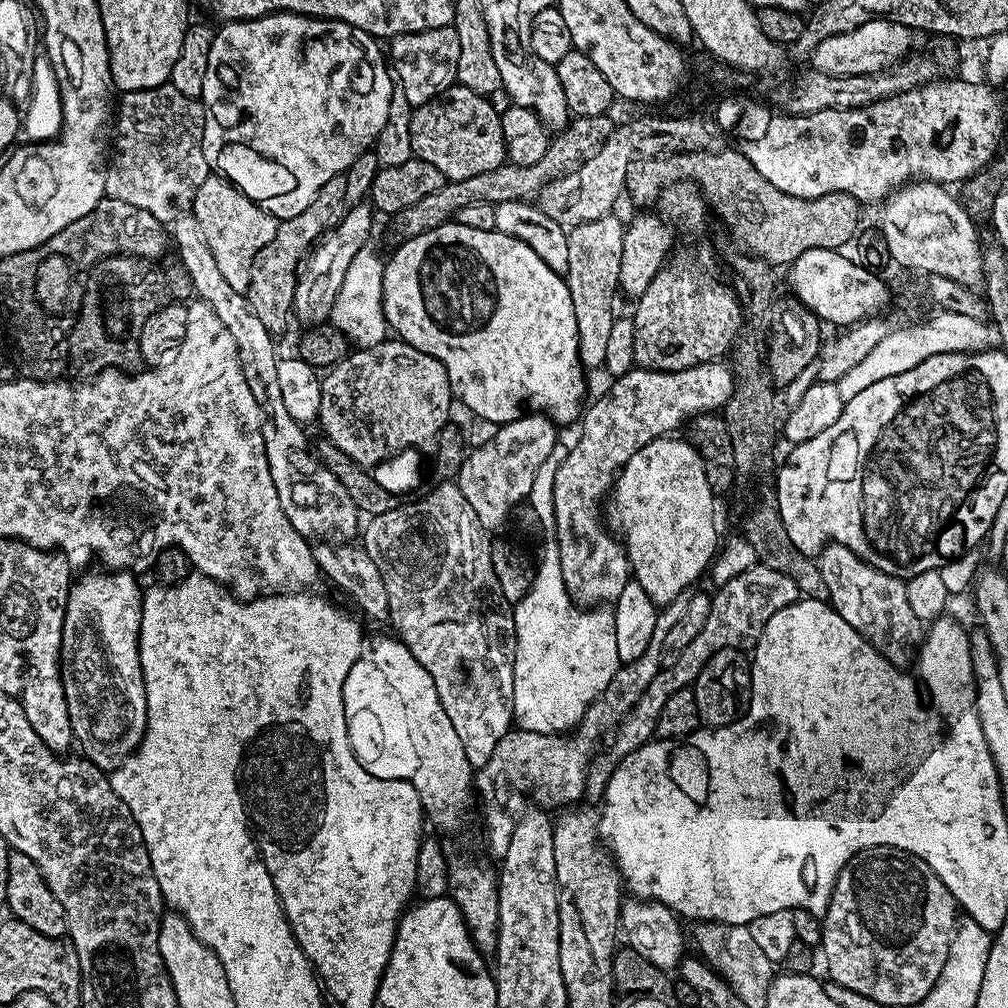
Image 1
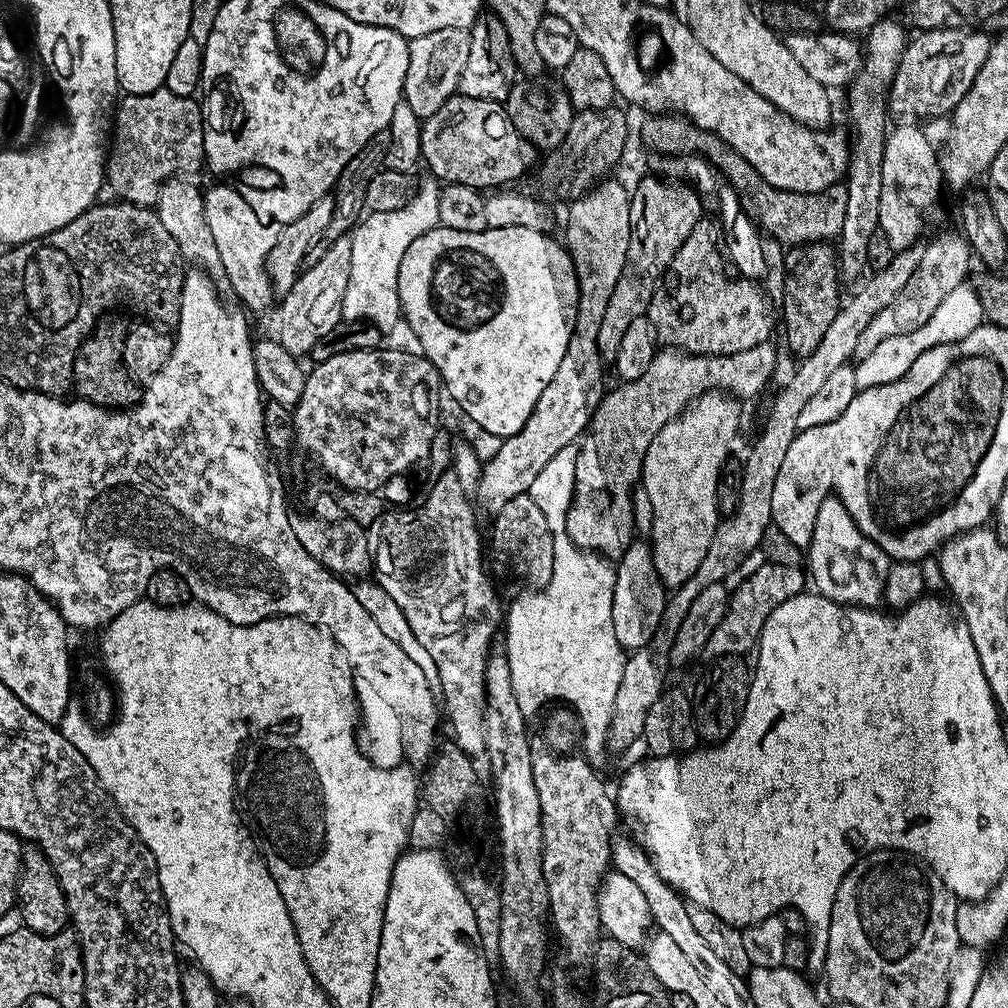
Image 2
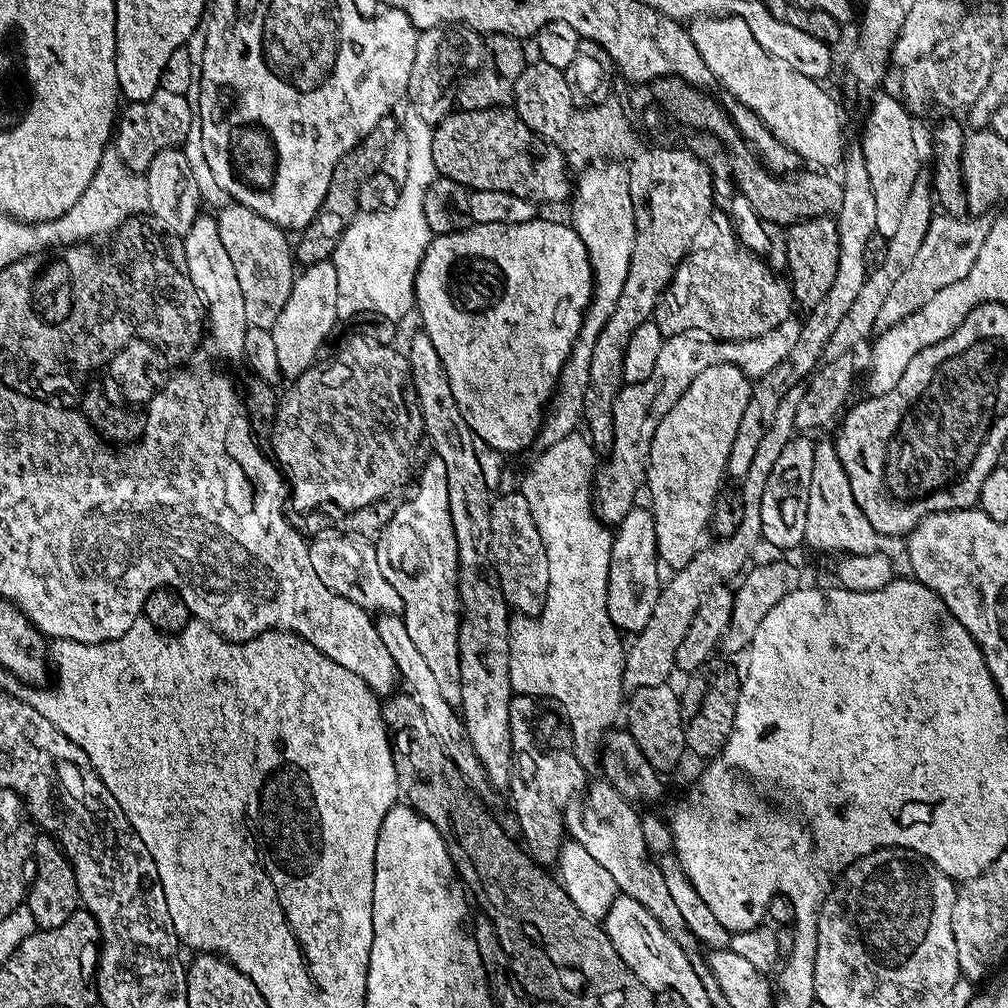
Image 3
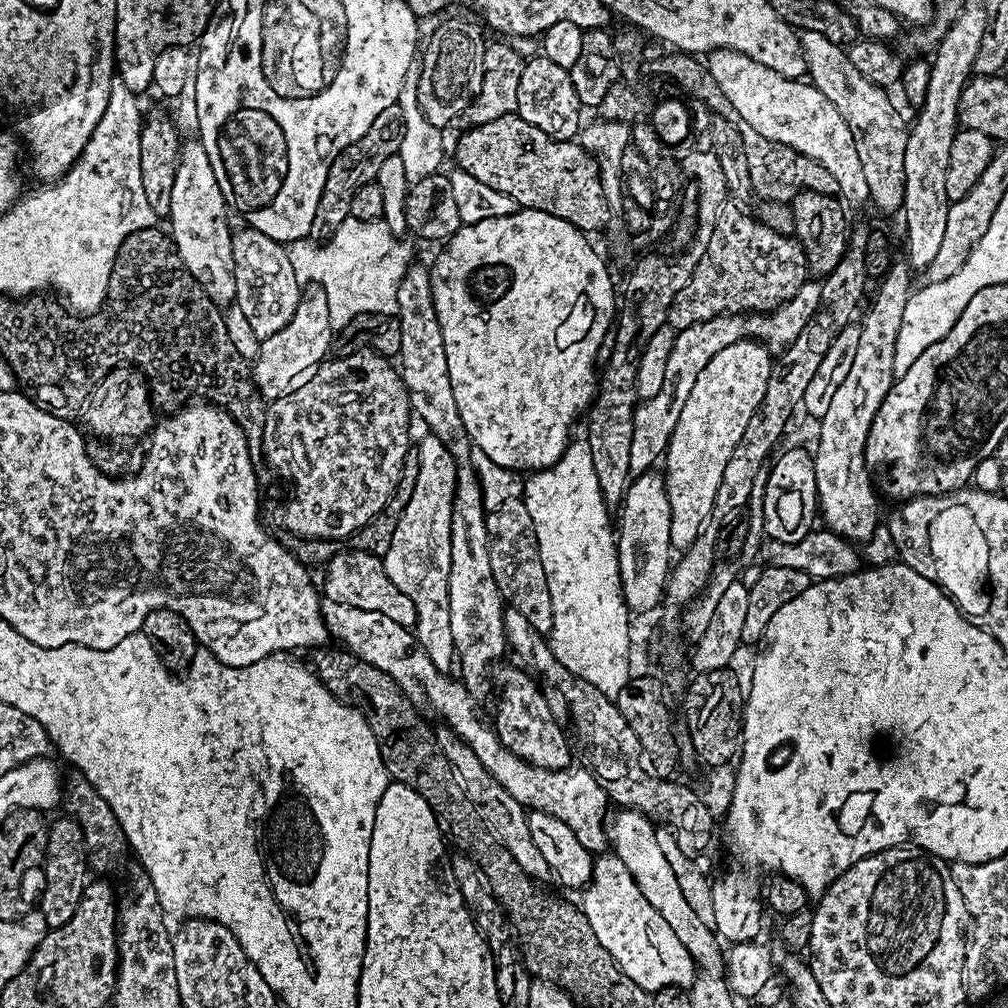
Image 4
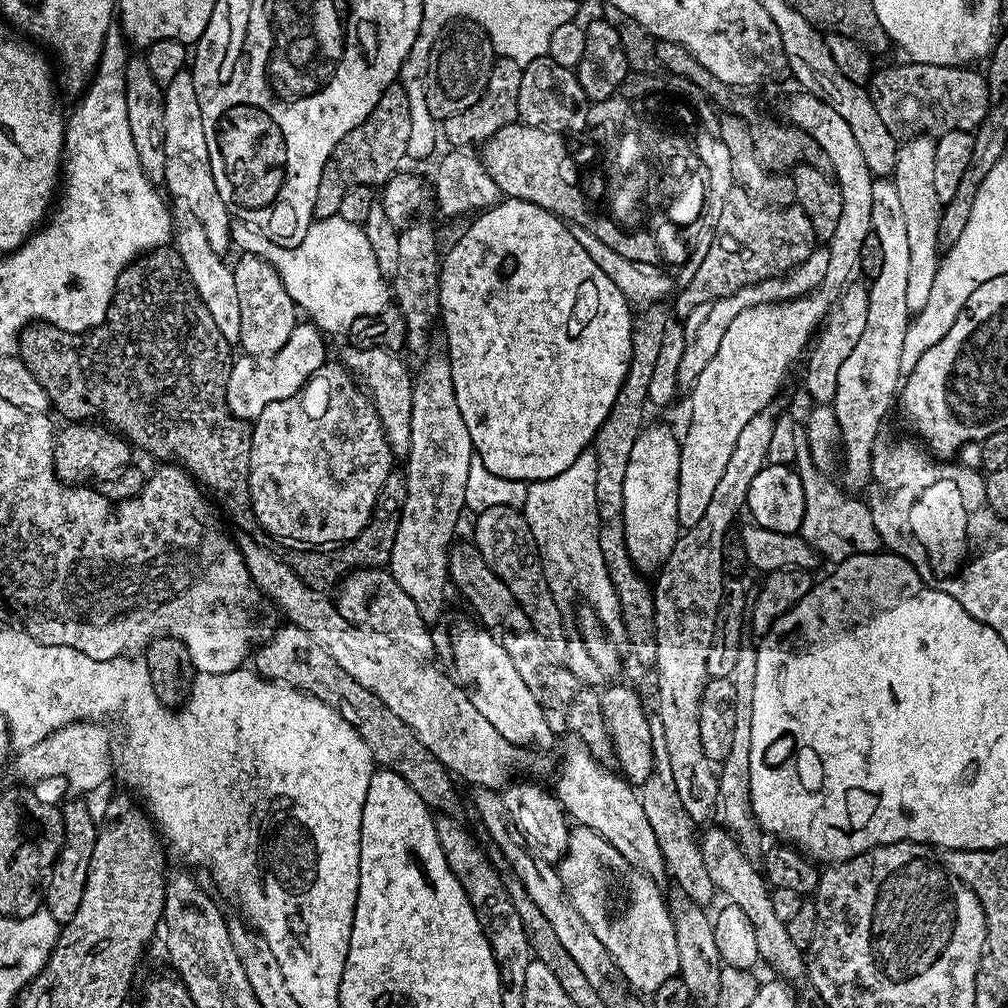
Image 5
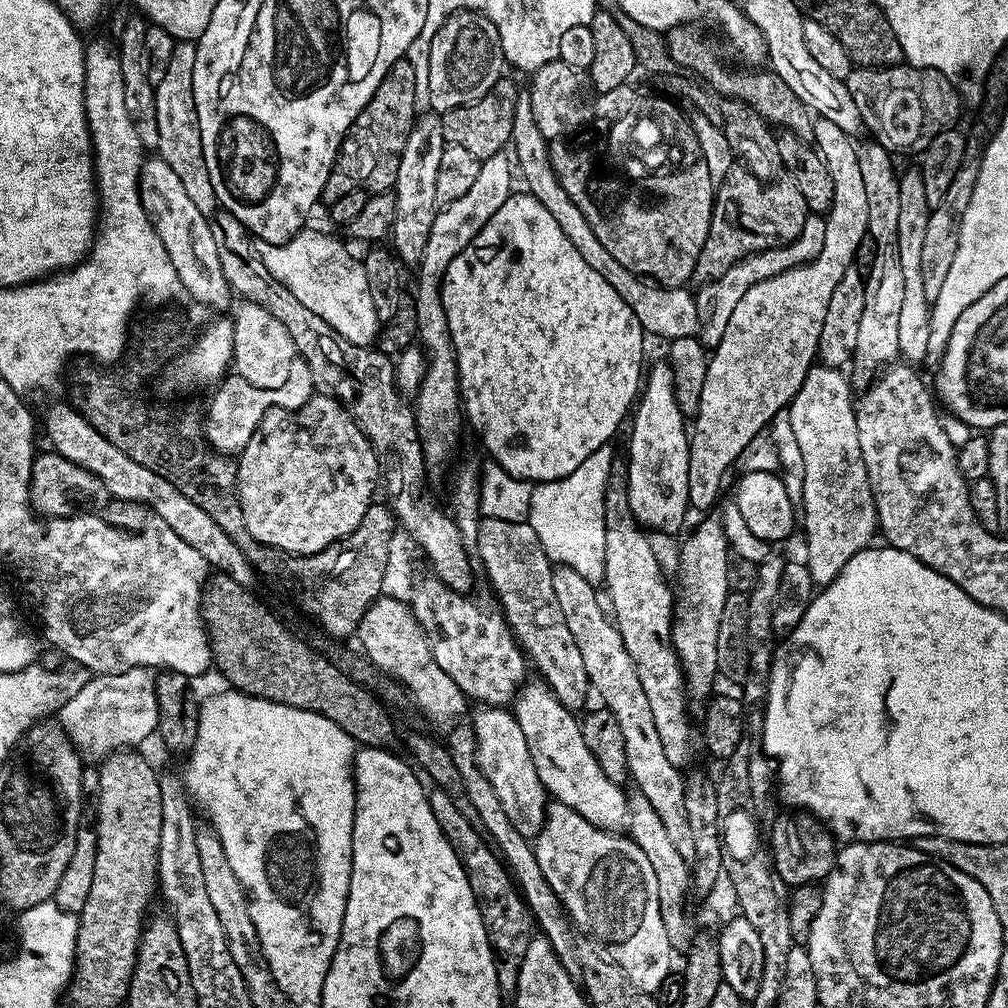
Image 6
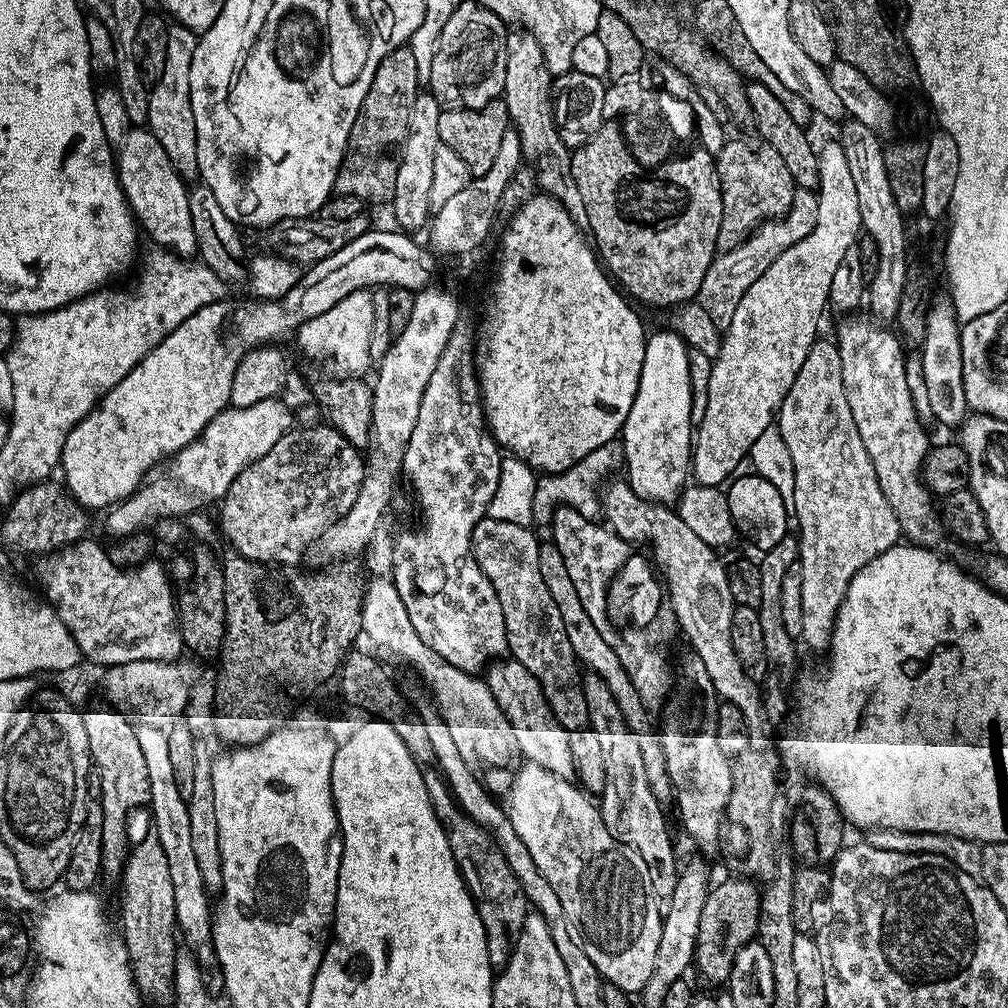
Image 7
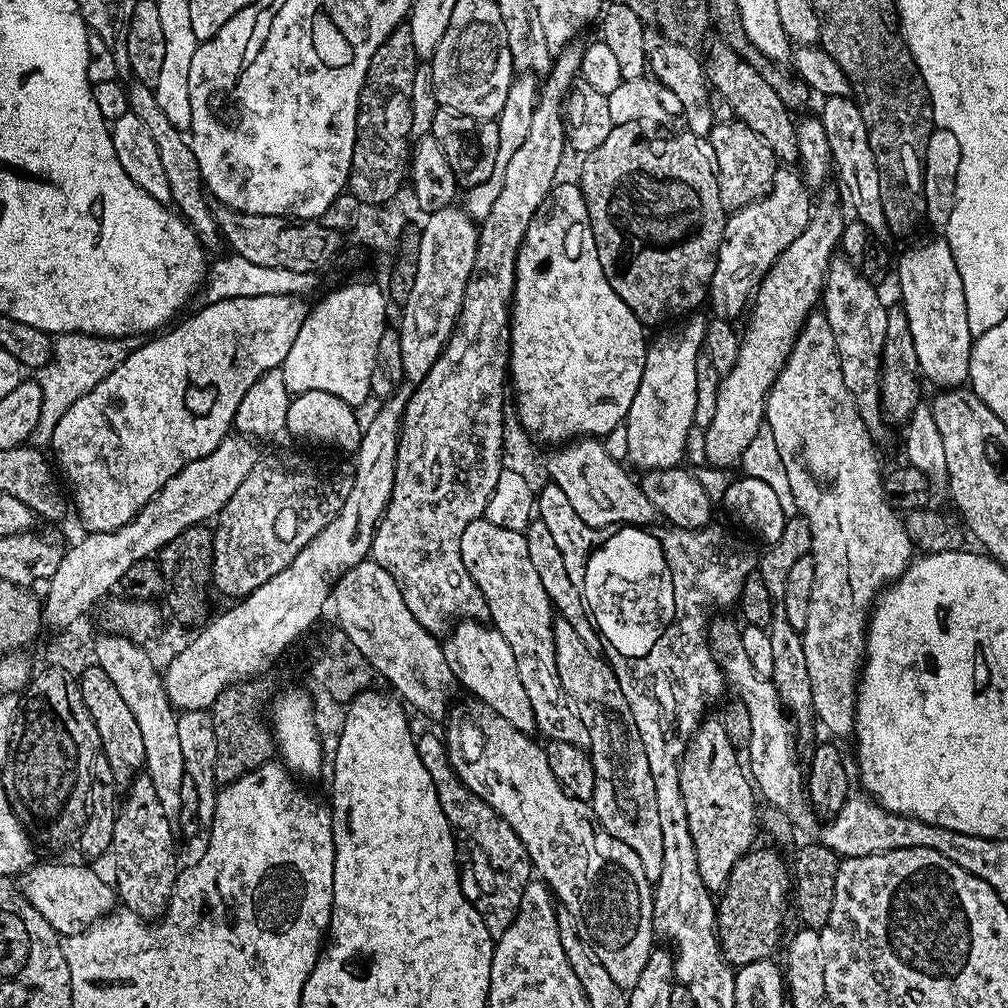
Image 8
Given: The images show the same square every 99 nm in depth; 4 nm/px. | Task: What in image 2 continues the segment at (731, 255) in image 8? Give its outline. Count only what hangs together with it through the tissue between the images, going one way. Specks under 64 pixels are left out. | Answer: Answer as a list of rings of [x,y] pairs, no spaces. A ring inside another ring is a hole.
[[[771,343],[759,344],[750,350],[742,350],[742,354],[729,356],[693,356],[691,352],[679,350],[660,350],[646,374],[642,378],[623,381],[613,390],[605,391],[600,404],[592,413],[592,421],[578,444],[576,465],[574,466],[574,494],[570,502],[570,510],[566,514],[566,530],[570,538],[579,548],[588,552],[599,552],[605,558],[618,558],[634,543],[632,536],[636,532],[636,512],[632,509],[632,487],[637,487],[644,470],[646,450],[650,450],[650,442],[670,421],[679,416],[693,400],[697,400],[704,392],[717,390],[731,394],[741,401],[747,402],[756,396],[772,380],[776,372],[776,352]]]

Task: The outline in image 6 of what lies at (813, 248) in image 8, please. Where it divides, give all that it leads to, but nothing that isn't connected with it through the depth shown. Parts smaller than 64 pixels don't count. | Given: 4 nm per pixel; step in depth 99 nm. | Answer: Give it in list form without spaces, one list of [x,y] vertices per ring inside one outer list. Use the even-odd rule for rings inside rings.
[[[820,118],[814,124],[814,144],[821,158],[828,164],[830,178],[834,182],[834,202],[826,214],[826,243],[822,245],[822,254],[818,254],[818,258],[750,286],[750,290],[746,290],[745,296],[738,301],[738,306],[734,306],[734,314],[730,314],[730,322],[726,322],[726,334],[708,361],[706,382],[702,386],[702,402],[694,417],[696,425],[690,428],[688,502],[693,509],[708,508],[719,498],[724,475],[728,468],[730,472],[735,465],[746,444],[759,431],[767,429],[774,416],[787,408],[794,394],[798,394],[818,356],[818,342],[822,334],[822,322],[826,322],[830,294],[834,294],[838,282],[842,282],[842,274],[846,274],[846,270],[857,259],[856,251],[868,236],[866,185],[862,182],[862,170],[858,170],[858,154],[853,137],[838,130],[834,122]]]

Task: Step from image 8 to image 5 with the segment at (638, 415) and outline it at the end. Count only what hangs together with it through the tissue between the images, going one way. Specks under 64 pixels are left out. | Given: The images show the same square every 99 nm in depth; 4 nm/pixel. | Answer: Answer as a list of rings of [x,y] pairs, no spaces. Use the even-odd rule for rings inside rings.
[[[649,423],[630,450],[630,463],[626,466],[626,548],[635,568],[645,574],[655,573],[666,562],[670,550],[682,531],[678,522],[678,466],[680,465],[680,440],[664,424]]]

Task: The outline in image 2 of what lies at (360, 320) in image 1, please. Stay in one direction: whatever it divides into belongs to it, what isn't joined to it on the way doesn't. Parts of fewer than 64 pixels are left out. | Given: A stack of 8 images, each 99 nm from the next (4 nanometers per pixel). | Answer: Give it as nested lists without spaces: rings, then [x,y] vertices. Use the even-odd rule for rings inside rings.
[[[435,179],[419,181],[410,202],[398,210],[368,212],[365,220],[350,232],[350,282],[344,295],[344,320],[369,320],[372,324],[387,325],[388,316],[399,321],[398,266],[402,266],[402,254],[423,232],[439,225],[438,198],[441,185]]]

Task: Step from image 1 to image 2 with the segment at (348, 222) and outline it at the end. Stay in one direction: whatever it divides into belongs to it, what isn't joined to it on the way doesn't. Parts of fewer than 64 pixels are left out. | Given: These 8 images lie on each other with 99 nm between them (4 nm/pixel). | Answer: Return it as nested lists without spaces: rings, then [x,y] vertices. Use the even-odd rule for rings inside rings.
[[[351,235],[340,236],[316,261],[313,259],[308,267],[301,271],[280,304],[280,333],[278,339],[291,355],[304,358],[311,353],[314,342],[322,338],[322,334],[330,334],[334,326],[341,323],[344,311],[344,295],[350,282],[350,250],[352,249]]]

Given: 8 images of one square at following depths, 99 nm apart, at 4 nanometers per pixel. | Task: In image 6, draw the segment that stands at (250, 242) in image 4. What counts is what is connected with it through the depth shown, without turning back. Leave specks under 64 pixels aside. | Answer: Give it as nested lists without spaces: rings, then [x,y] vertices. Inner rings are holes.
[[[251,302],[237,303],[236,316],[232,320],[232,362],[235,375],[241,376],[255,388],[281,388],[292,376],[292,359],[298,353],[286,326],[262,306]]]

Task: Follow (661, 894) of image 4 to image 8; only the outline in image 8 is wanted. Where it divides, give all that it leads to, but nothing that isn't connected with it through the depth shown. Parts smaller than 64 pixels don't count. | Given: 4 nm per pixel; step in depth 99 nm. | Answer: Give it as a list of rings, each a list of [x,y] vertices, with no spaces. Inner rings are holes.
[[[462,620],[455,627],[447,633],[448,641],[445,639],[442,644],[446,666],[450,666],[453,681],[459,687],[461,684],[466,691],[473,692],[476,695],[473,697],[479,703],[490,706],[499,716],[506,718],[510,726],[514,726],[520,732],[535,733],[537,727],[534,710],[530,706],[530,698],[526,698],[526,686],[522,686],[522,678],[518,678],[518,662],[514,662],[514,650],[510,650],[510,642],[502,638],[499,630],[478,620]]]

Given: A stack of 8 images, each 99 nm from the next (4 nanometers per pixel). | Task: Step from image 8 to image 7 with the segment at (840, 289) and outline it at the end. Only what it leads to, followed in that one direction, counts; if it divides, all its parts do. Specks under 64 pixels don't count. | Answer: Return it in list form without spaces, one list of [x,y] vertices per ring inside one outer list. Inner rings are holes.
[[[845,315],[834,333],[842,358],[846,402],[850,402],[854,426],[858,426],[858,435],[862,437],[862,446],[866,446],[866,454],[870,454],[870,462],[874,462],[878,486],[898,518],[901,533],[919,547],[935,549],[936,543],[946,536],[946,529],[937,505],[936,508],[932,505],[934,497],[922,479],[930,443],[925,421],[918,418],[910,386],[906,386],[905,345],[891,327],[877,322],[871,315],[860,315]]]

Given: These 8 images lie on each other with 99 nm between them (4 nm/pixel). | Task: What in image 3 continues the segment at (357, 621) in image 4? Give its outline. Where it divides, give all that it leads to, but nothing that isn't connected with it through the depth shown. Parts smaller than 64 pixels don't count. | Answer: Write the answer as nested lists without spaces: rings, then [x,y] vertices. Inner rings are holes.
[[[606,781],[594,784],[595,782],[587,789],[583,797],[585,800],[578,810],[567,813],[566,826],[569,835],[585,846],[590,856],[609,871],[617,889],[623,895],[630,895],[654,914],[654,918],[674,937],[678,946],[682,946],[694,966],[694,972],[698,974],[698,978],[702,978],[702,986],[706,986],[709,994],[719,993],[720,983],[716,981],[716,975],[712,973],[705,953],[700,953],[701,941],[696,939],[695,933],[682,920],[682,913],[678,911],[678,906],[674,906],[674,898],[667,889],[663,869],[650,856],[646,832],[637,812],[639,809],[622,796],[613,783]]]

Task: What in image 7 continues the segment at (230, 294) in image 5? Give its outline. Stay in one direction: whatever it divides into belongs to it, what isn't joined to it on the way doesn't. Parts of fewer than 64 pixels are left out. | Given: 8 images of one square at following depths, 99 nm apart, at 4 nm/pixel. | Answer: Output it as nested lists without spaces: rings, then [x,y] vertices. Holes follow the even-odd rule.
[[[132,126],[124,136],[120,148],[115,153],[116,174],[120,178],[120,188],[128,199],[139,227],[148,231],[153,245],[163,246],[167,251],[176,253],[181,258],[197,255],[194,218],[190,218],[188,201],[189,185],[184,184],[185,177],[170,162],[162,142],[144,126]]]

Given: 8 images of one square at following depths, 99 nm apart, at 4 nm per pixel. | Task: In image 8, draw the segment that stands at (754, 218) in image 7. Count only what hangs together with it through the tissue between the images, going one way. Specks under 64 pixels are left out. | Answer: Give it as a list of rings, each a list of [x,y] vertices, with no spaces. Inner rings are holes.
[[[739,122],[713,123],[708,140],[714,146],[716,181],[720,197],[729,209],[735,210],[746,204],[753,204],[772,189],[778,161],[770,146],[766,146],[766,142],[762,142],[762,138],[758,138],[758,134],[750,130],[750,126]]]

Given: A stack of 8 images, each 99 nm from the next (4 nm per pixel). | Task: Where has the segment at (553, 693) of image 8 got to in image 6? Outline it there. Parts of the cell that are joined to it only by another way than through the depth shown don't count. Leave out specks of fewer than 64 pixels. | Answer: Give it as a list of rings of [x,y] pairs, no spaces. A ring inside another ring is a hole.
[[[485,516],[474,537],[476,552],[484,563],[484,572],[496,590],[508,627],[512,629],[517,644],[525,657],[541,672],[543,683],[562,702],[562,706],[573,710],[585,707],[590,685],[582,653],[574,646],[574,637],[566,627],[566,617],[554,598],[552,582],[553,563],[542,550],[538,534],[526,522],[503,521],[502,518]]]

